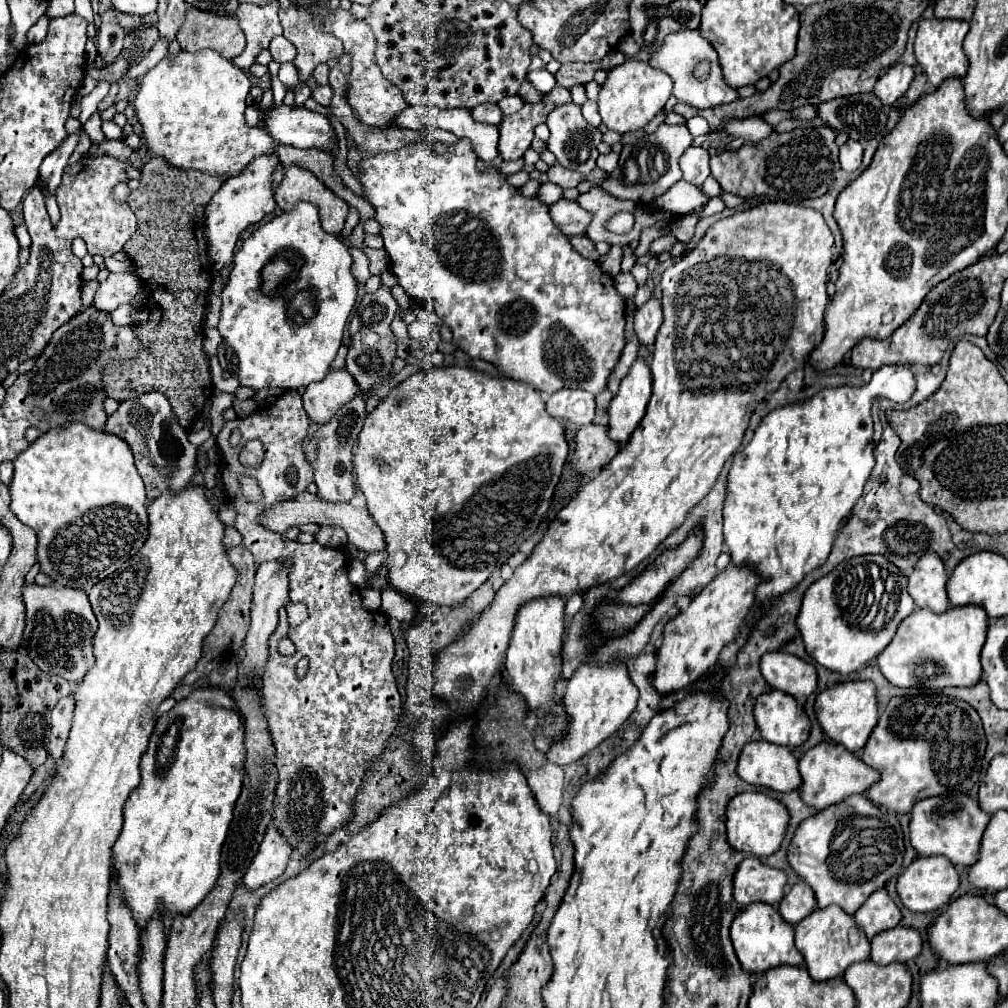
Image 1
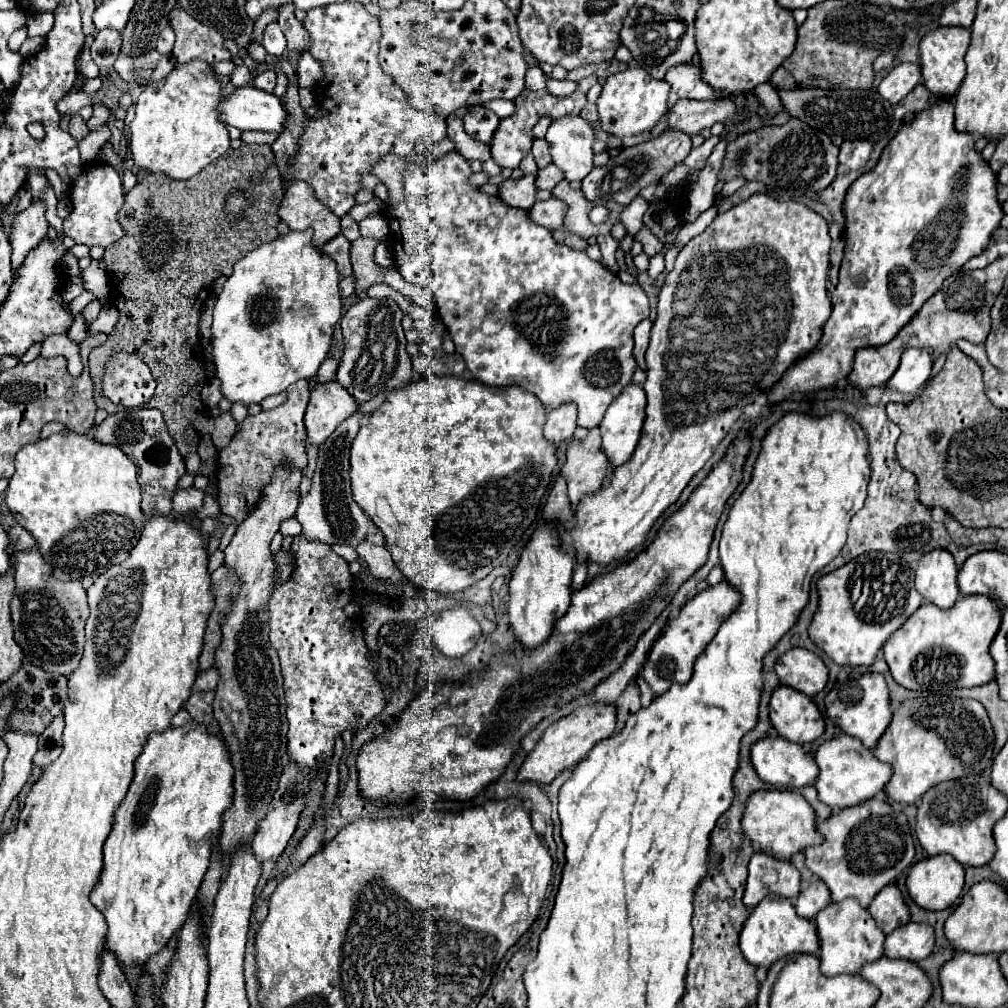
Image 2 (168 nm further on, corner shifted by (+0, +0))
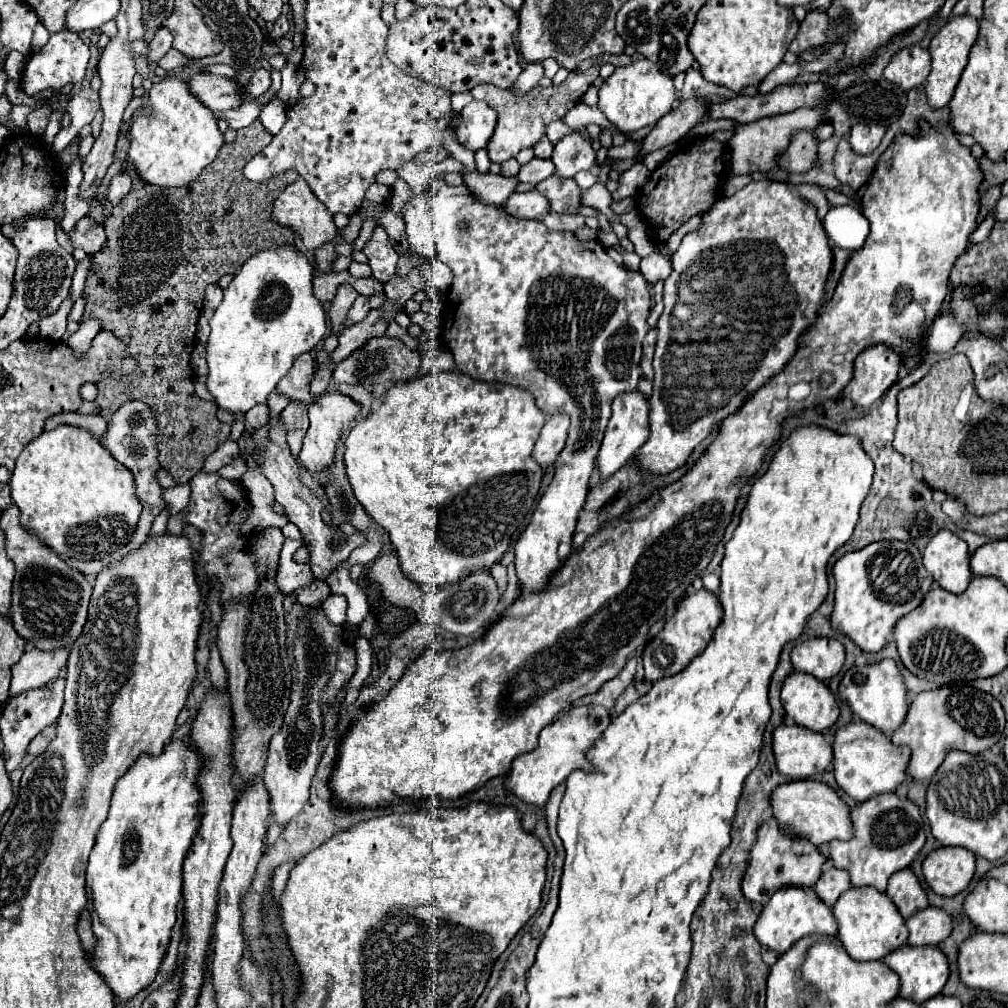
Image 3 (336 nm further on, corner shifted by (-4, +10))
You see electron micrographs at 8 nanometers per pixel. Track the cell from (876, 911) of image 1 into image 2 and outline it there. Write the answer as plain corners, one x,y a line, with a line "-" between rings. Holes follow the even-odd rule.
888,884
882,888
882,892
878,892
878,896
874,896
868,912
884,934
890,934
894,928
910,922
908,906
904,904
904,898
894,884

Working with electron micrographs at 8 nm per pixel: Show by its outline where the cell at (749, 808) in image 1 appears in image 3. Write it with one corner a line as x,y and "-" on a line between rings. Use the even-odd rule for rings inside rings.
794,780
778,786
772,794
772,808
774,816
778,818
778,824
788,834
802,834
804,838
810,838
816,846
828,844
832,840
850,840
854,836
854,824
850,820
850,808
848,804
824,782
816,780

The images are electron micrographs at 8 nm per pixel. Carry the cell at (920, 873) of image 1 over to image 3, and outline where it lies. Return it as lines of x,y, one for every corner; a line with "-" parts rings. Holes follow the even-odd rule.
938,848
922,864
926,882
940,896
956,896
974,878
976,854
966,848

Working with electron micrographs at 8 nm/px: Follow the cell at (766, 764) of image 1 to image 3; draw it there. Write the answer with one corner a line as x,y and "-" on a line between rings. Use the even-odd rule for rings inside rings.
782,724
774,730
774,756
784,776
802,780
826,770
832,762
832,746
818,732
798,724

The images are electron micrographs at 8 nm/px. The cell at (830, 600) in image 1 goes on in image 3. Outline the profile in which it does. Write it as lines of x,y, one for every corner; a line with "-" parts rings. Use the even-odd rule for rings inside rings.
880,540
844,554
834,564
836,604
830,622
852,638
864,652
878,652
888,642
896,622
912,612
932,588
932,576
922,564
922,554
910,542

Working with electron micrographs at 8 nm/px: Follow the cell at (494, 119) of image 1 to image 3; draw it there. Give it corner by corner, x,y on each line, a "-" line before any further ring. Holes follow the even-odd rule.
478,100
470,102
462,110
458,126
456,126
458,144
462,144
464,148
468,148
472,152
484,148
494,132
496,120
498,120
498,114
494,114
494,110
490,110
490,106
486,106
484,102
478,102

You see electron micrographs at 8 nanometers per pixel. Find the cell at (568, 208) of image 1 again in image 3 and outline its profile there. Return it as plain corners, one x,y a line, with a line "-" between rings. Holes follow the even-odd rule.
536,190
532,192
522,192
522,194
512,194
504,204
502,210
506,214
512,214
516,218
542,218
546,216
548,210
548,202
546,198
542,198
542,194
536,194

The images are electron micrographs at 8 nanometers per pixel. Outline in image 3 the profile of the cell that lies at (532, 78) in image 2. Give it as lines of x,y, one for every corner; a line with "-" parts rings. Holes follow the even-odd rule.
526,64
522,74
518,76
518,82
514,82
514,86
510,88
516,96
524,96
528,94
536,84
538,80
544,76
544,68
542,64

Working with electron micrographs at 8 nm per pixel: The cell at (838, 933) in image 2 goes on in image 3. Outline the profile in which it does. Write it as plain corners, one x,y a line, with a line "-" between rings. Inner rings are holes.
850,888
834,906
838,920
838,938
846,952
862,962
882,960
886,954
908,944
906,920
900,916
894,902
876,888

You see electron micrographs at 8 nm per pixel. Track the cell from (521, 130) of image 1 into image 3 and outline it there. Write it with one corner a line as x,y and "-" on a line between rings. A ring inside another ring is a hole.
598,66
588,68
584,72
574,70
568,74
568,78
560,86
548,86
548,88
536,86
524,98
516,98
512,92
498,90
496,86
490,86
490,84
476,86
472,90
472,96
478,100
484,100
492,110
498,112
496,130
486,146
490,162
502,164
502,162
514,158
522,148
532,148
546,134
546,128
550,122
562,120
566,116
566,112
582,100
582,96
586,94
586,90
592,86
592,82
596,78
598,78

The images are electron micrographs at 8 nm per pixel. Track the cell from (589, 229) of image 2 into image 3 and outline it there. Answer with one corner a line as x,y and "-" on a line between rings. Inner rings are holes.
552,174
550,178
536,184
536,190
550,202
550,212
574,214
580,206
580,188
574,180
564,180

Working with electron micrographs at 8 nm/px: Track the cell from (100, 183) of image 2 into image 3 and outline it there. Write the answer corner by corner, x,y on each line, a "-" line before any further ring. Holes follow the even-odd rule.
92,198
92,202
90,202
90,214
88,214
88,216
94,218
98,224
104,224
104,220
106,220
106,214
104,214
104,202

